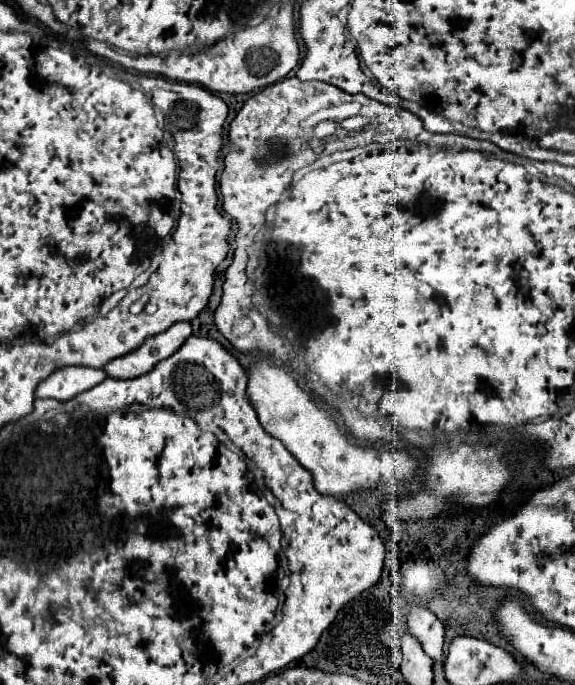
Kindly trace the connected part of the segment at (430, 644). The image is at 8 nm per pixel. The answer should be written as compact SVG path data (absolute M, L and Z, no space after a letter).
M415 606L409 612L409 634L419 640L425 654L433 658L435 662L443 658L443 642L445 642L445 630L443 624L435 614L431 614L427 608Z

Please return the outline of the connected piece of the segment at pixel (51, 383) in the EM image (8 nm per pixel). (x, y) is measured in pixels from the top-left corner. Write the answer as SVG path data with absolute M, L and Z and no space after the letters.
M69 366L61 368L49 380L43 380L37 386L37 398L53 398L59 402L71 400L73 396L101 384L107 378L105 370L95 370L87 366Z

